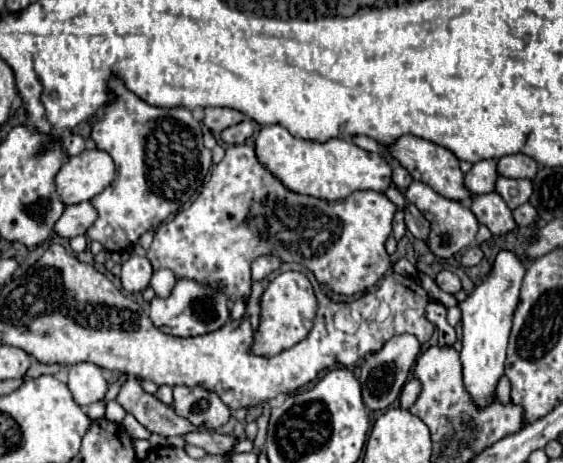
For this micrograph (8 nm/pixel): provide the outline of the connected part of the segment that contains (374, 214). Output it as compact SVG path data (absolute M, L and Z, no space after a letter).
M229 145L227 151L225 151L225 157L215 165L215 169L211 171L211 179L209 183L203 187L203 191L199 193L199 197L191 203L189 209L185 211L179 211L173 219L161 223L157 229L155 229L155 239L153 239L153 245L147 253L147 259L153 263L155 269L171 269L179 279L181 277L187 277L187 279L193 279L193 281L199 281L199 283L209 283L213 285L213 281L219 281L225 285L227 289L227 297L231 301L237 301L239 297L243 295L249 295L251 293L251 261L259 255L265 255L265 253L273 253L277 257L281 257L283 261L293 261L293 263L301 263L303 267L307 267L309 271L313 271L313 275L317 277L319 283L325 283L327 287L331 287L335 293L341 293L341 295L355 295L355 293L361 293L361 291L367 291L369 287L373 287L385 273L387 269L391 267L391 261L389 261L389 255L385 253L385 239L391 235L391 221L393 221L393 215L395 215L397 207L383 195L383 193L377 193L377 191L355 191L351 193L349 197L345 199L337 199L337 201L321 201L321 199L315 199L315 197L307 197L307 195L297 195L289 189L285 189L281 185L281 181L277 181L269 171L265 171L261 167L261 163L257 161L255 157L255 149L249 147L249 145Z

